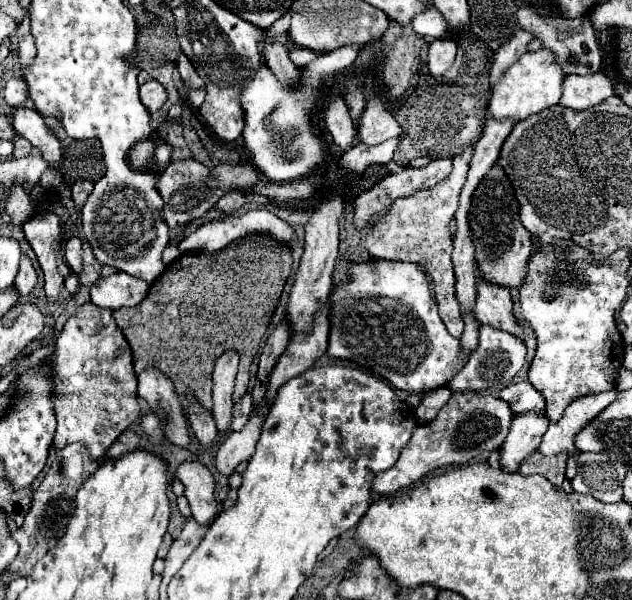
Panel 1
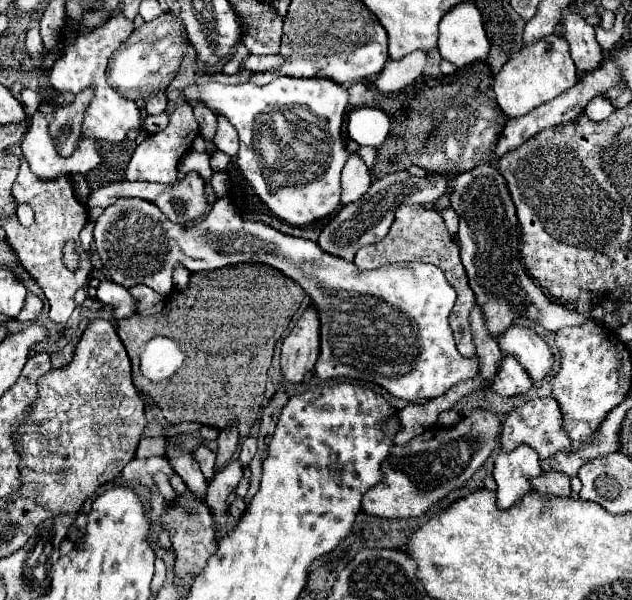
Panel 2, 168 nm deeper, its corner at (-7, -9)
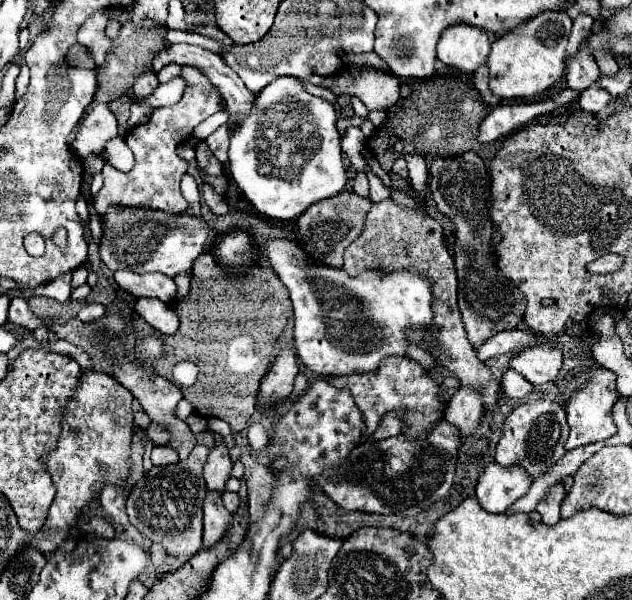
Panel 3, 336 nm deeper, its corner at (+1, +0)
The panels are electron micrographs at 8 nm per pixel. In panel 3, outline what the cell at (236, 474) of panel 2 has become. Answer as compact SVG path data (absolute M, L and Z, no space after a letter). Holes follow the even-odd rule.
M207 492L205 504L203 504L203 514L205 514L205 518L203 518L203 524L205 524L205 530L203 530L203 550L209 550L231 528L233 514L225 510L225 506L221 502L221 496L215 494L215 492Z

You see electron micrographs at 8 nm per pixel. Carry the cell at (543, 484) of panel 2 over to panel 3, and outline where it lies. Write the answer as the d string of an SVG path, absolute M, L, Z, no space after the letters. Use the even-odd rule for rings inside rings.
M557 484L557 488L553 488L553 492L549 492L549 496L545 496L545 500L541 500L537 504L537 512L541 514L541 522L547 524L547 526L553 526L561 520L559 516L559 506L561 506L561 500L565 498L565 490L563 490L563 484Z

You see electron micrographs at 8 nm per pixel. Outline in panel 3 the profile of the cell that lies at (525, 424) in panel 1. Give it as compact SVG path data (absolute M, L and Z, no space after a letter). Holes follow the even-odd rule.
M491 462L479 476L475 498L485 512L503 514L513 500L521 498L529 490L529 484L531 480L521 472L521 468L501 468Z

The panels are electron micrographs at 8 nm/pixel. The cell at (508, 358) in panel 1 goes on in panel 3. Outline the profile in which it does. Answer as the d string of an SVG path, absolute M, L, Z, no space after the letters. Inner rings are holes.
M507 368L503 378L501 378L501 386L503 386L503 392L513 398L513 400L519 400L519 398L525 398L531 390L533 390L533 384L529 384L521 374L517 374L513 368Z

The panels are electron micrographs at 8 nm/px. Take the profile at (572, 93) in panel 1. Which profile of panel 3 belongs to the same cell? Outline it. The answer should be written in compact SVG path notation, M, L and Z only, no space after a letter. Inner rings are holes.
M595 82L595 84L591 84L589 90L585 90L585 92L579 96L577 102L579 102L581 110L597 116L597 114L601 114L601 112L607 108L609 100L611 100L611 94Z

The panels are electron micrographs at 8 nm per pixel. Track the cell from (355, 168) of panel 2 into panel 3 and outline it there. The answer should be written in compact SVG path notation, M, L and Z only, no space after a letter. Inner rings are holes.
M357 172L357 176L353 178L353 192L357 192L357 196L369 196L369 182L367 176L363 172Z

